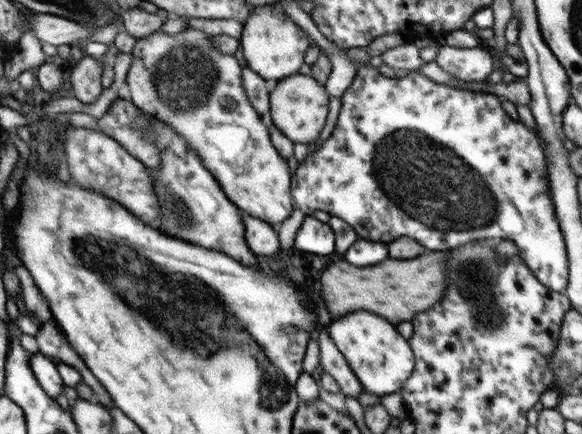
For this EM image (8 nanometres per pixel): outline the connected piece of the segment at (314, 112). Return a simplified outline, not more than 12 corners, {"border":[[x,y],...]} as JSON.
{"border":[[296,73],[272,84],[268,122],[313,146],[329,113],[324,85]]}

